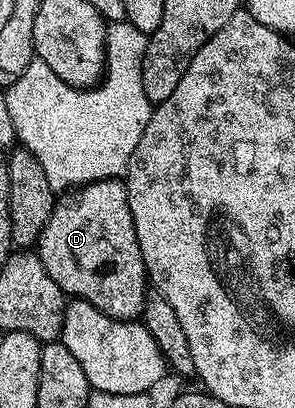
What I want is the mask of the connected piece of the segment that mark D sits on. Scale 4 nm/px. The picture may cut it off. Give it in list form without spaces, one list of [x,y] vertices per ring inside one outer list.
[[[121,179],[97,180],[59,195],[36,251],[52,282],[67,297],[87,300],[119,322],[141,317],[142,303],[148,299],[148,277],[128,206],[128,190]]]

